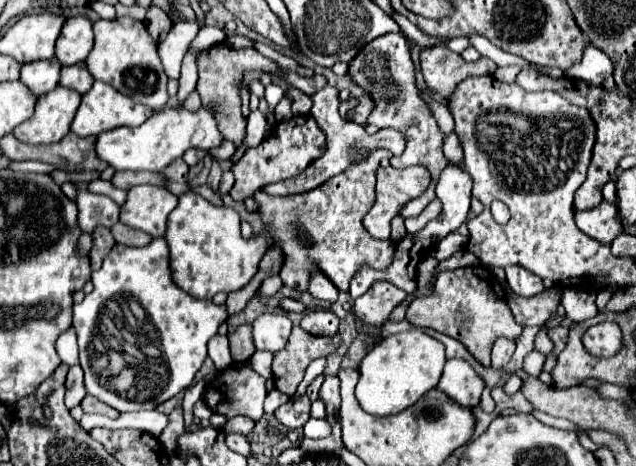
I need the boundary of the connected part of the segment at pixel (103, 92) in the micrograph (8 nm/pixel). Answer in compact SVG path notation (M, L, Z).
M95 82L91 86L91 90L83 96L83 102L71 122L71 132L75 132L77 136L97 136L101 132L107 132L107 130L113 130L119 126L141 126L141 124L137 124L137 120L145 122L151 114L153 114L153 110L149 110L147 106L141 106L129 98L125 102L125 96L117 90L113 90L109 84Z

